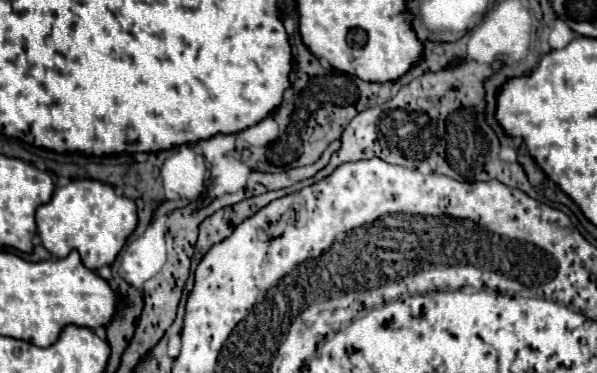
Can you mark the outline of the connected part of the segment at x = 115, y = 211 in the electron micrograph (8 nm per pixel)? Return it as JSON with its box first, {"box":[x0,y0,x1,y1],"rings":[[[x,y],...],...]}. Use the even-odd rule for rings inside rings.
{"box":[36,180,136,270],"rings":[[[72,180],[54,190],[50,202],[36,210],[42,246],[56,258],[66,258],[72,250],[78,250],[82,264],[90,270],[108,266],[116,260],[126,238],[136,228],[136,222],[136,204],[126,196],[118,196],[112,186],[98,180]]]}

